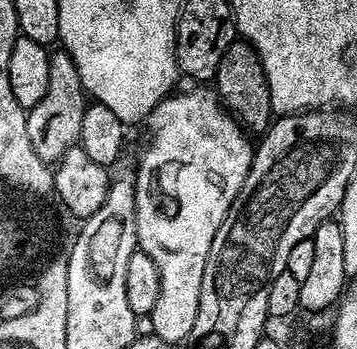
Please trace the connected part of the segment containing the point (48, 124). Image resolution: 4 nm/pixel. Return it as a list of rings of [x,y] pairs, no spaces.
[[[65,50],[50,52],[50,69],[48,70],[48,90],[36,106],[32,106],[26,113],[28,118],[28,138],[36,154],[45,164],[54,166],[61,160],[62,155],[69,152],[78,144],[80,138],[80,122],[84,122],[84,110],[88,97],[82,86],[80,70],[76,70],[76,62]]]

